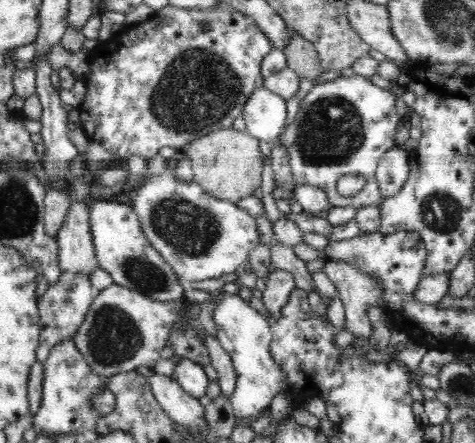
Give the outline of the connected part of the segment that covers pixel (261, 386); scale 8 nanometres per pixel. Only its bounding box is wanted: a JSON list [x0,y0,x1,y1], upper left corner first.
[213,292,286,419]

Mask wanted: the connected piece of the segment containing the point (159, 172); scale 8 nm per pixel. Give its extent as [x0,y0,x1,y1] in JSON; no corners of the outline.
[131,155,261,286]

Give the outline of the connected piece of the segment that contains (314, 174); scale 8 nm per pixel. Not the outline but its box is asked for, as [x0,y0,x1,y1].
[280,73,400,210]

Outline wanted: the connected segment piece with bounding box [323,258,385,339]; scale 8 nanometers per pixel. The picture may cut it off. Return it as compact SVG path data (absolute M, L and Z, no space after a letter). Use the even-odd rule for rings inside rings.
M326 258L323 272L334 283L342 300L345 328L355 337L370 339L372 324L366 312L373 306L385 306L379 282L346 261Z

